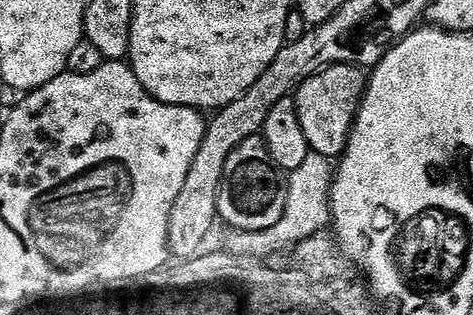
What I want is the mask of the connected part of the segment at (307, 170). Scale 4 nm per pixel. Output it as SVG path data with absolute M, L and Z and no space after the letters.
M310 151L308 156L304 158L303 165L287 175L285 208L280 222L276 222L275 226L264 231L229 233L225 239L227 251L234 254L249 254L250 256L268 258L289 251L327 227L331 223L330 188L333 173L334 168L331 159Z

